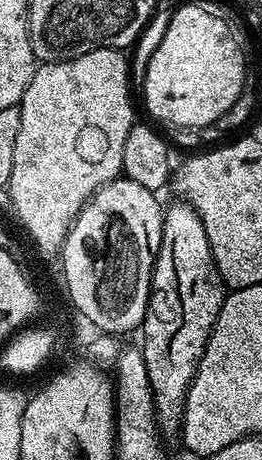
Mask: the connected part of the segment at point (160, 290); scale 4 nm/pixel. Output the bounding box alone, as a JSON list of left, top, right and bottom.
[140,201,227,440]

